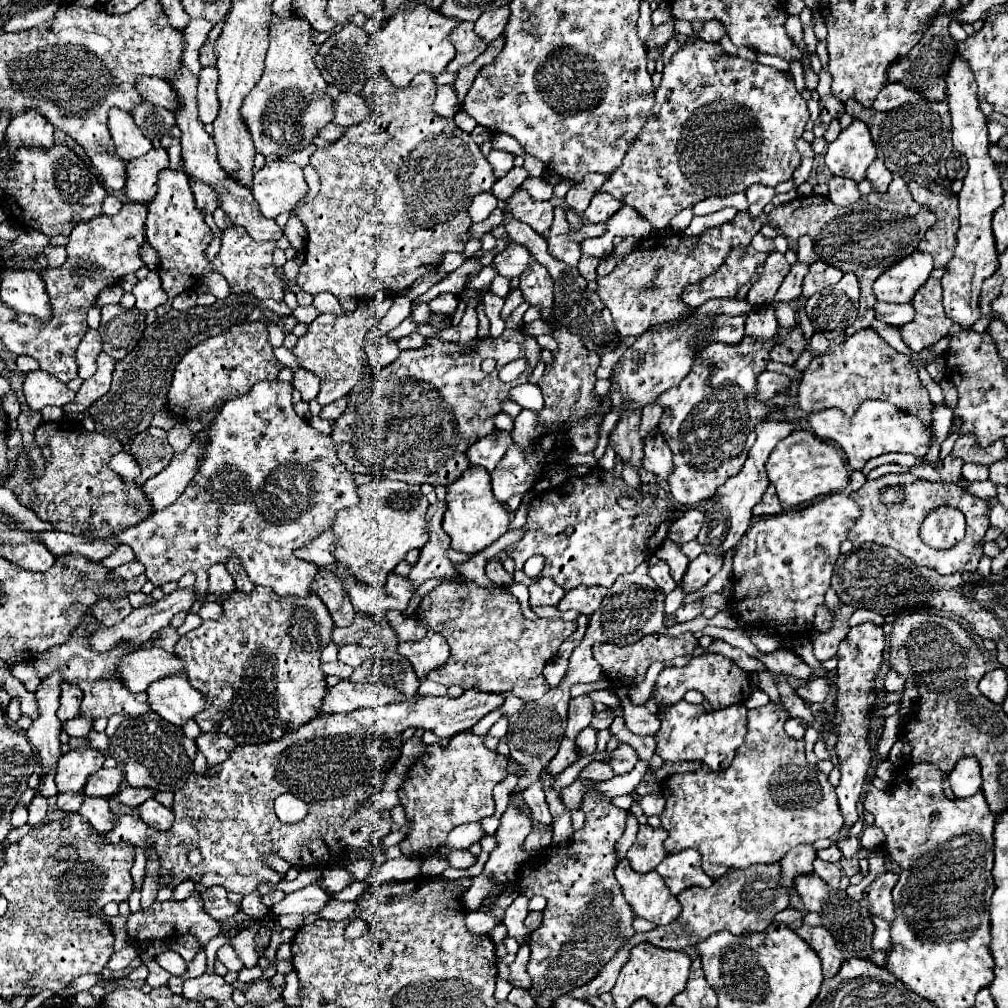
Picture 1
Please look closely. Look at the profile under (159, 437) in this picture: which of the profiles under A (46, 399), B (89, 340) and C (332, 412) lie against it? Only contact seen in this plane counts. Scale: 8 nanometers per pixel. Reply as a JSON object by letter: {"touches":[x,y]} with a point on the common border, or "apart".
{"A":"apart","B":"apart","C":"apart"}

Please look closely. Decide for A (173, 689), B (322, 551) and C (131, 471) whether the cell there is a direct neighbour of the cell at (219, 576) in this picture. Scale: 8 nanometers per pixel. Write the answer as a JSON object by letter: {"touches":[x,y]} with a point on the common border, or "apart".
{"A":"apart","B":"apart","C":"apart"}

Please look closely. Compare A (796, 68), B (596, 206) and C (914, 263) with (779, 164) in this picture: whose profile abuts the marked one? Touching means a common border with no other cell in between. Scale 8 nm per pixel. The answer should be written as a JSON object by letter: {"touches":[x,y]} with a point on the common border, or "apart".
{"A":{"touches":[795,86]},"B":{"touches":[612,196]},"C":"apart"}

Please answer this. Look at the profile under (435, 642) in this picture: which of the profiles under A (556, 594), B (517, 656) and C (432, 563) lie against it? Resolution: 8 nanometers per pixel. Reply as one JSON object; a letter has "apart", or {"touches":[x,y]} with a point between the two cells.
{"A":"apart","B":{"touches":[447,645]},"C":"apart"}

